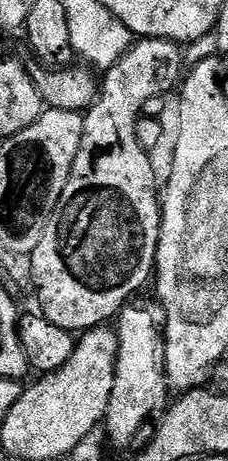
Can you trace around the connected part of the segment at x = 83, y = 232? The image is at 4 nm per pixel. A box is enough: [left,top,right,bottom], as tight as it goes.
[29,39,185,333]

